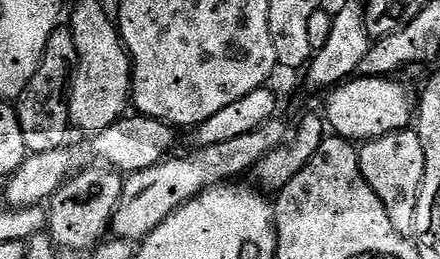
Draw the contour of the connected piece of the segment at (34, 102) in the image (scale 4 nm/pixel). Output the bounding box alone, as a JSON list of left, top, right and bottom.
[16,24,77,153]

